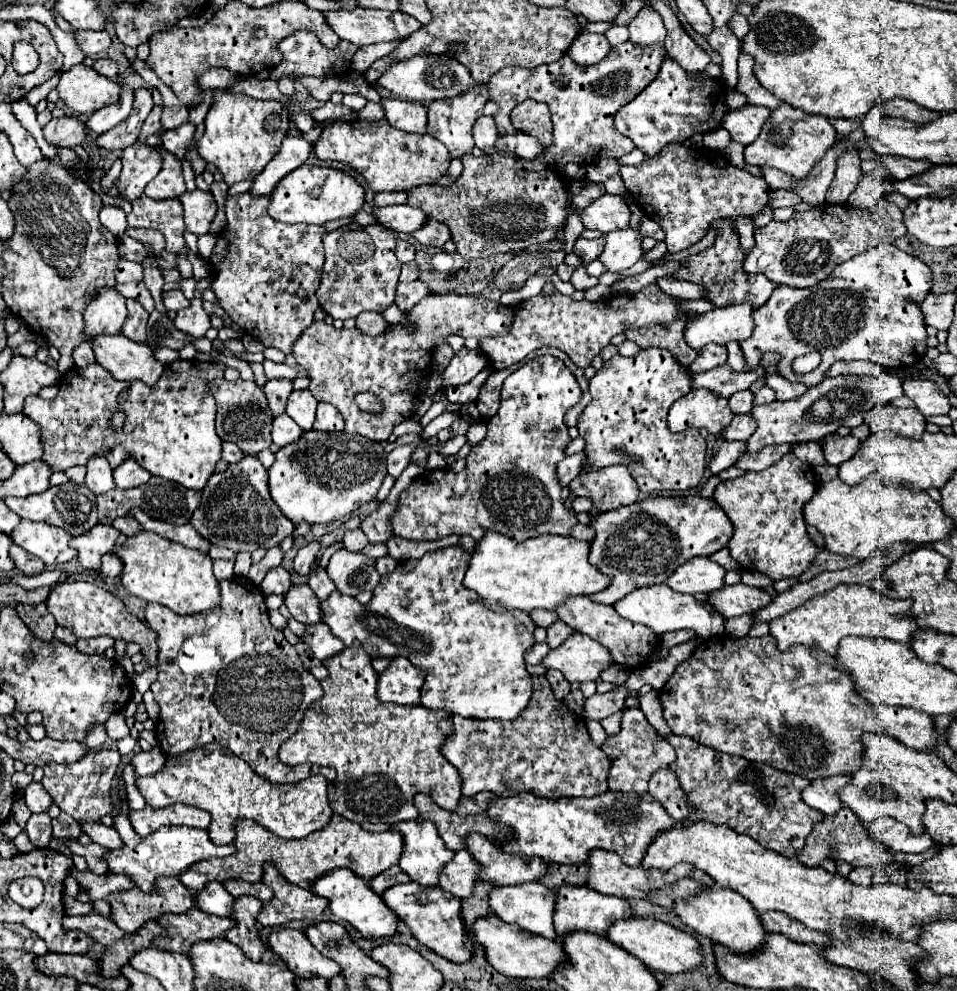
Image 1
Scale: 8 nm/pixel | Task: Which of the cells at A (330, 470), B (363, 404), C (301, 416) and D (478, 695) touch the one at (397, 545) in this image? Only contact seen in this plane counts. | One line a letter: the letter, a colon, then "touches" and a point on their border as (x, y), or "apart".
A: apart
B: apart
C: apart
D: touches (427, 552)

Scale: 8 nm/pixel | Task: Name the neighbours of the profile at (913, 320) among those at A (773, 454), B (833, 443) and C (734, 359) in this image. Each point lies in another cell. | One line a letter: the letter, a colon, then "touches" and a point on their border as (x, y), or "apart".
A: apart
B: apart
C: touches (743, 355)

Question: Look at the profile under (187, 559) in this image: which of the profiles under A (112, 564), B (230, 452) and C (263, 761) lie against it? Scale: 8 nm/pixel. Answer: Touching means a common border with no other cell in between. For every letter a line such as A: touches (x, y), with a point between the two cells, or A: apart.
A: touches (121, 563)
B: apart
C: touches (194, 612)

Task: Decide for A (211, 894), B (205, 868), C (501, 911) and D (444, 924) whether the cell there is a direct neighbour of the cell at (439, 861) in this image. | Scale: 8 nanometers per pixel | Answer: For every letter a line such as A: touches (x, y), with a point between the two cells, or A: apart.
A: apart
B: touches (402, 843)
C: apart
D: touches (422, 884)

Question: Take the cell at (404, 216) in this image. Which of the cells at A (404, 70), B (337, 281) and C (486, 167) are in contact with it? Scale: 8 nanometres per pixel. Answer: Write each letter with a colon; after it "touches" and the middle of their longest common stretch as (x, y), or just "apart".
A: apart
B: touches (386, 227)
C: touches (418, 208)

